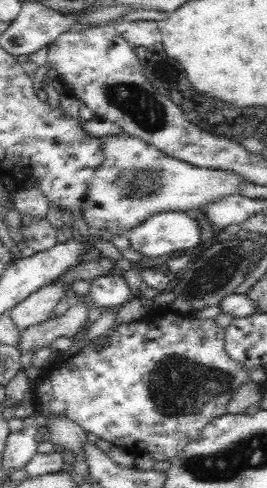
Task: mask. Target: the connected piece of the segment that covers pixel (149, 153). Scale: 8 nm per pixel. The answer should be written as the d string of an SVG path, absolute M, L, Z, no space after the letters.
M127 134L102 137L102 150L103 153L100 153L102 164L94 173L94 182L85 192L85 204L83 204L82 217L91 231L107 229L113 235L126 236L129 230L141 224L151 215L161 211L195 210L204 204L207 206L209 203L220 201L224 196L238 193L240 185L249 183L243 177L229 171L203 169L178 160L178 158L171 158L155 149L155 146Z

